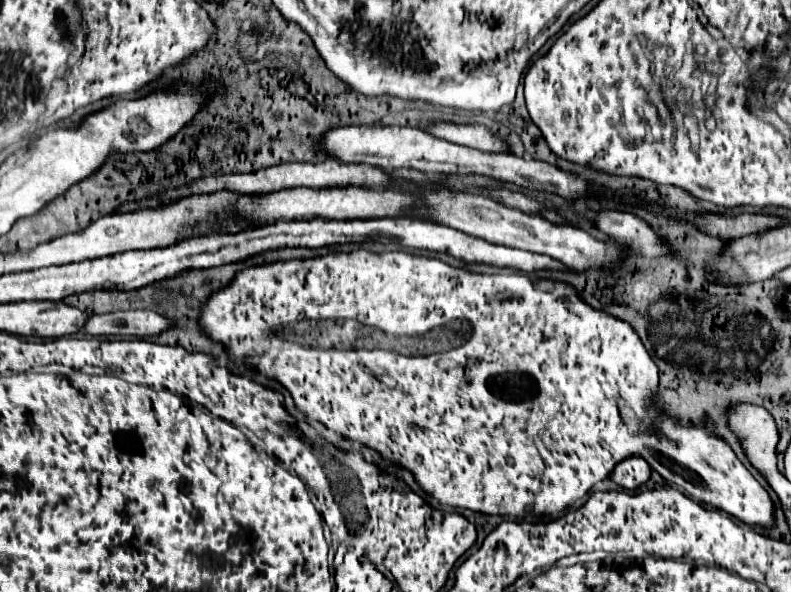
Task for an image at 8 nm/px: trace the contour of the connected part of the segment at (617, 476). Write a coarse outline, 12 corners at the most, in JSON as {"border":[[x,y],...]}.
{"border":[[644,458],[616,464],[610,480],[626,490],[646,484],[652,470]]}

